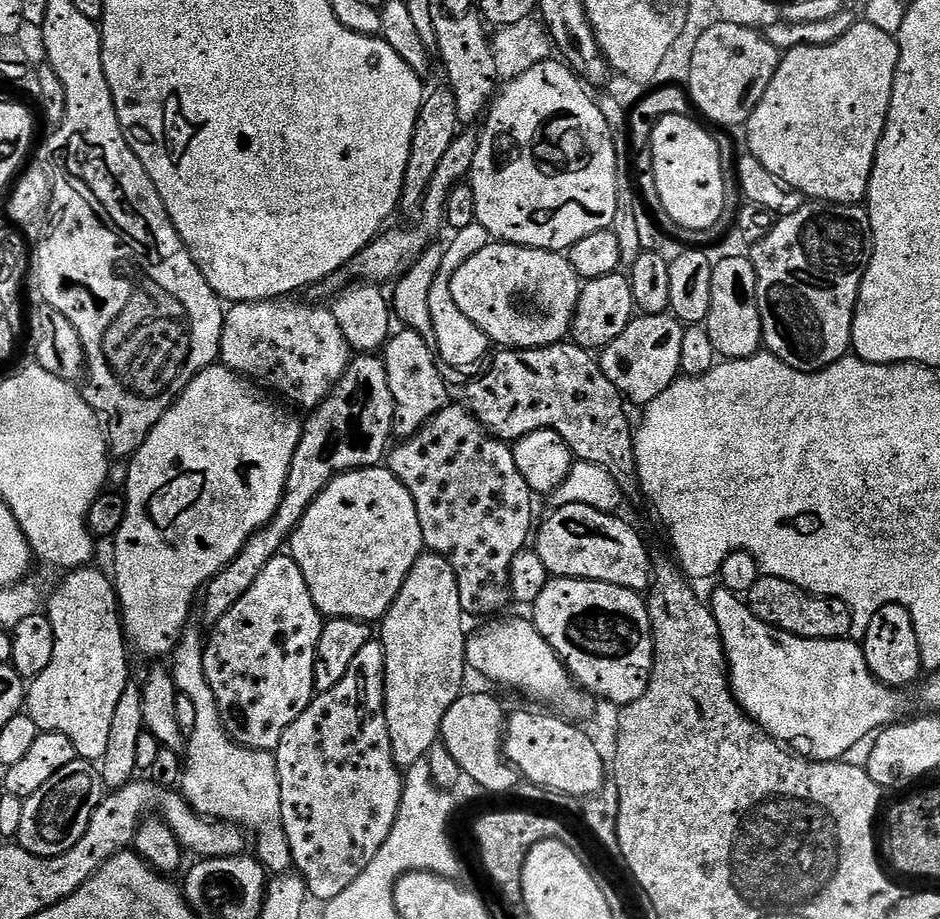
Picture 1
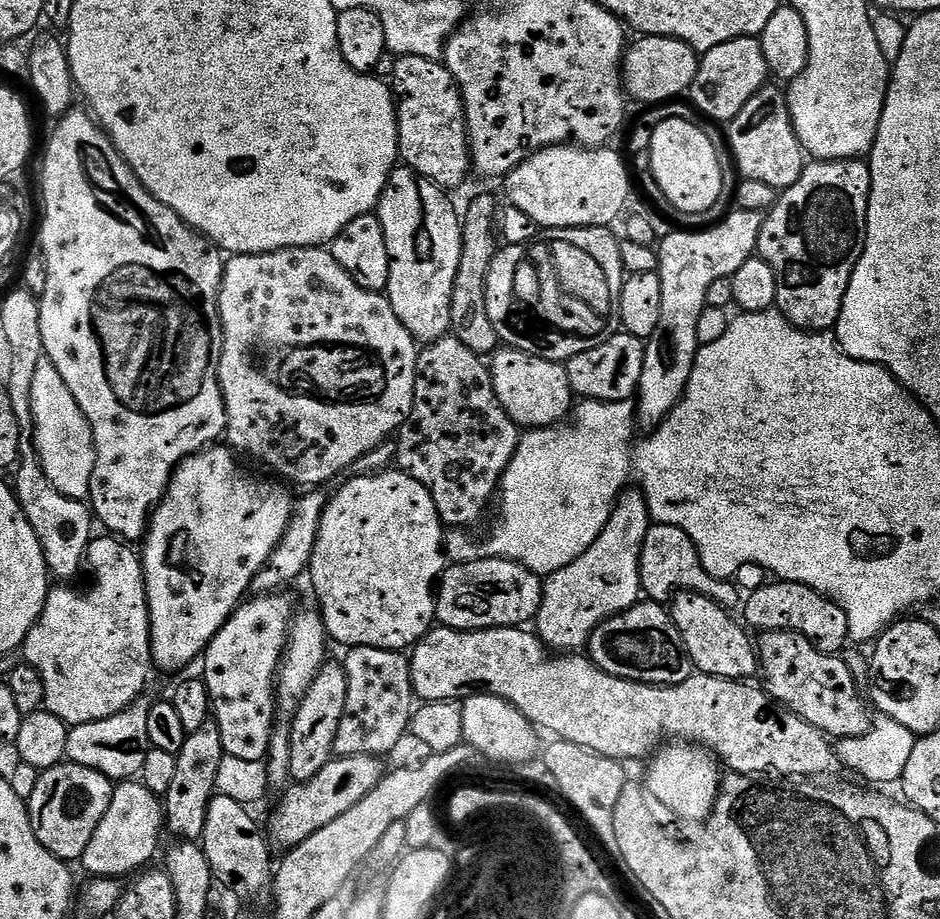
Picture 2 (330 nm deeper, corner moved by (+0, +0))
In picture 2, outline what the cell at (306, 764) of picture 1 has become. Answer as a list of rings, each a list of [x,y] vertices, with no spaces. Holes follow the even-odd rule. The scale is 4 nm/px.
[[[348,648],[346,654],[348,657],[342,660],[344,669],[346,670],[346,678],[348,685],[346,686],[346,710],[342,714],[342,722],[338,722],[338,734],[334,738],[333,753],[337,757],[342,756],[378,756],[381,758],[387,757],[387,752],[392,752],[400,744],[400,739],[403,736],[407,737],[410,732],[412,722],[412,713],[414,711],[414,693],[412,691],[412,666],[409,657],[403,651],[391,652],[390,650],[382,650],[381,648]]]

